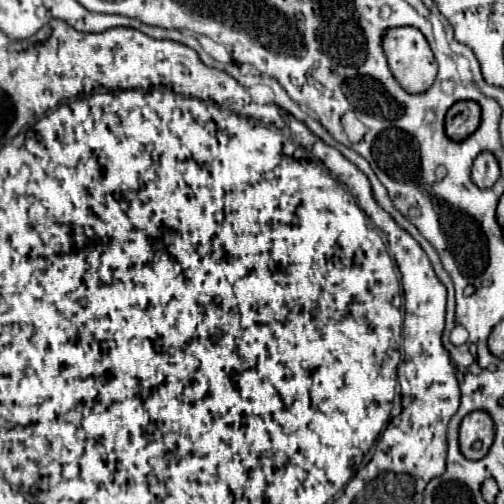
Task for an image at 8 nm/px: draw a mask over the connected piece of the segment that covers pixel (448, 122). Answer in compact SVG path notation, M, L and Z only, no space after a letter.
M455 102L445 116L445 134L453 142L471 136L481 120L481 108L475 102Z

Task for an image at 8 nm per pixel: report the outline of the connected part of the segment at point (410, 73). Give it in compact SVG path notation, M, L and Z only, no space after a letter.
M399 26L399 28L385 30L383 50L387 56L389 70L393 72L395 80L401 84L403 90L407 90L409 94L421 94L431 88L431 84L435 82L435 74L437 74L437 62L433 58L433 52L431 52L425 36L417 28Z

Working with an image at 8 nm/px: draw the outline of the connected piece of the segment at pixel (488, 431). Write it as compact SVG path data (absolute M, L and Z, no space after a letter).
M479 410L467 414L459 426L461 454L469 460L481 460L491 448L493 436L495 436L495 426L487 412Z

